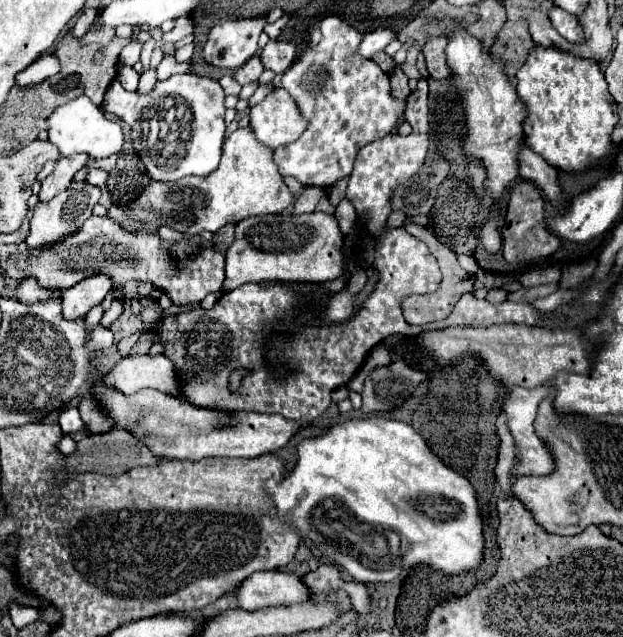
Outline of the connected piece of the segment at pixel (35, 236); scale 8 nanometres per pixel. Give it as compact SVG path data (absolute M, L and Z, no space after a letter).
M84 181L84 183L72 183L66 191L62 191L50 201L38 201L34 207L34 215L30 219L30 235L26 243L30 247L42 247L48 243L56 243L62 237L74 233L92 215L92 207L98 203L100 195L102 191L96 185L90 185L88 181Z

